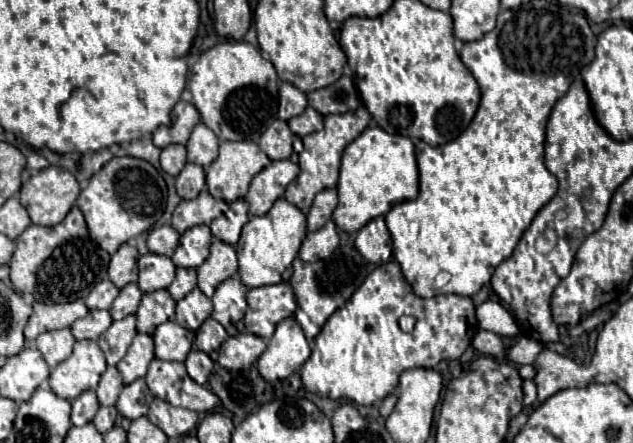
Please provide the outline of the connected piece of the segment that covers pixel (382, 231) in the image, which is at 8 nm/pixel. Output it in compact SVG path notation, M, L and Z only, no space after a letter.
M376 217L368 225L364 225L354 241L358 253L370 263L386 263L392 257L392 237L386 229L384 217Z

